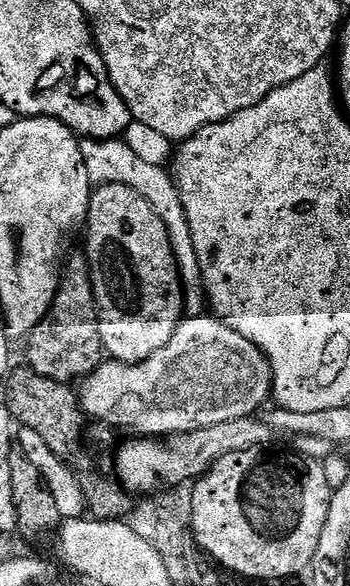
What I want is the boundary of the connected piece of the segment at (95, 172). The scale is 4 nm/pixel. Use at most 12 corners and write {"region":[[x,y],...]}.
{"region":[[122,139],[81,142],[95,186],[144,195],[170,236],[185,316],[206,288],[173,176]]}

